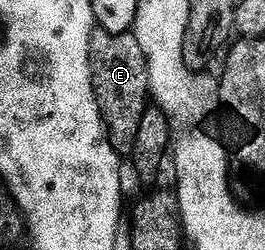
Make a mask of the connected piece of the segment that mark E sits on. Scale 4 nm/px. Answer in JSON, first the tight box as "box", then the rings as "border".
{"box":[89,26,149,156],"border":[[[96,26],[89,37],[89,69],[91,70],[91,84],[97,101],[97,109],[101,113],[101,121],[107,127],[107,136],[120,156],[131,154],[131,146],[137,133],[137,125],[141,125],[141,113],[149,106],[149,73],[147,72],[147,51],[139,44],[139,39],[131,31],[113,33],[106,26]]]}

